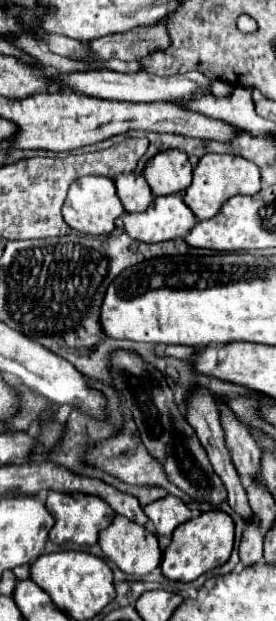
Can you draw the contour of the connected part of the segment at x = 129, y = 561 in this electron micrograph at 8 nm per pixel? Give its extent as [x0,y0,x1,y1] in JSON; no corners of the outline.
[98,516,162,574]

